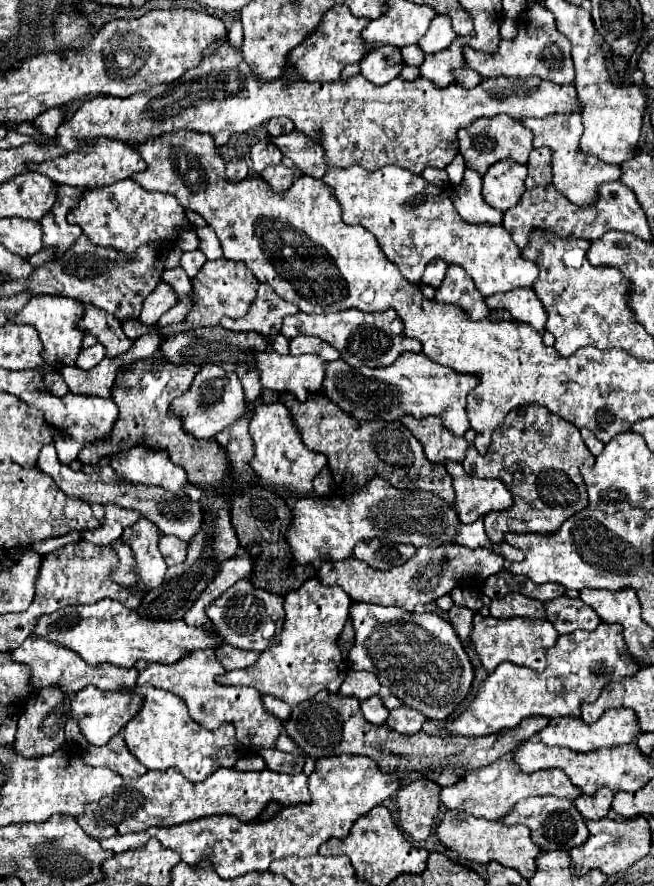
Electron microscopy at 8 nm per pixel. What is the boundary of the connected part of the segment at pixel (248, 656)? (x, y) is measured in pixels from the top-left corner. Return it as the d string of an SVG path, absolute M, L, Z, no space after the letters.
M222 644L216 648L216 656L226 670L236 670L236 668L254 666L260 654L254 650L242 650L242 648L234 648L230 644Z

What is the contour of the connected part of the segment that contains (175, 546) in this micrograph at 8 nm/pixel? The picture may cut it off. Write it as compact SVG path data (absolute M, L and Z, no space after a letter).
M160 536L158 546L160 546L160 552L162 552L168 566L176 566L176 564L182 564L186 560L188 544L182 542L180 538L176 538L176 536Z

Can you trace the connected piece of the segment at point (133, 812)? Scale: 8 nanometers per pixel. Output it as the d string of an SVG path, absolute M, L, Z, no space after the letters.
M222 768L210 774L204 782L188 782L182 774L178 774L178 770L156 772L156 780L152 776L138 778L134 786L124 784L112 796L86 804L84 814L76 816L76 822L82 826L82 830L88 836L92 836L94 840L102 840L116 834L142 832L154 826L160 828L178 826L186 820L196 820L214 814L218 816L230 814L236 816L240 822L250 822L264 810L266 802L272 800L280 802L282 806L308 802L310 792L308 792L306 774L280 774L268 768L258 772L240 772L234 768Z

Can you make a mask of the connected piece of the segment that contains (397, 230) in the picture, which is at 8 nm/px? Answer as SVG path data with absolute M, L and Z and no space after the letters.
M350 166L330 168L322 180L338 200L342 220L346 224L360 224L372 232L386 258L394 262L402 276L414 284L420 284L422 270L434 258L466 268L484 296L508 292L518 286L534 286L538 280L538 266L520 256L520 248L500 224L474 226L462 220L454 210L448 192L424 182L418 174L398 166L386 166L376 172Z

